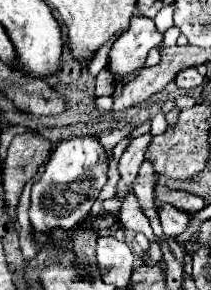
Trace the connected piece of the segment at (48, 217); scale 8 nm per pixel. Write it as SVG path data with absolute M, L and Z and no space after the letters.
M85 135L61 141L51 161L47 163L45 173L33 185L31 209L29 209L31 225L37 231L47 231L55 227L71 229L79 221L83 221L89 215L93 203L97 201L99 191L107 183L107 165L109 165L107 151L103 149L97 137Z

